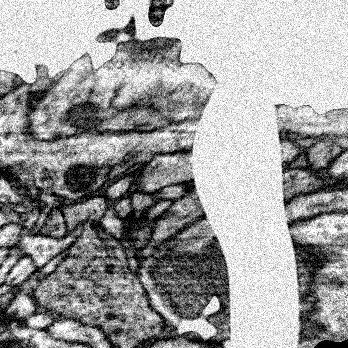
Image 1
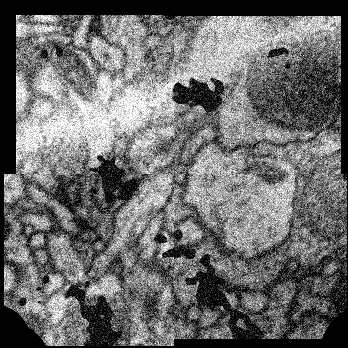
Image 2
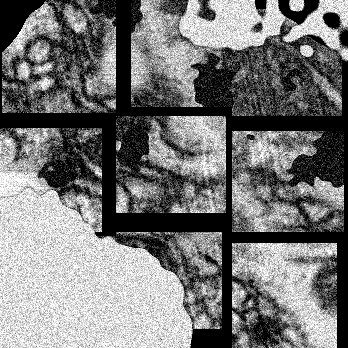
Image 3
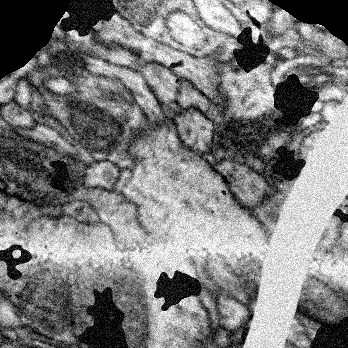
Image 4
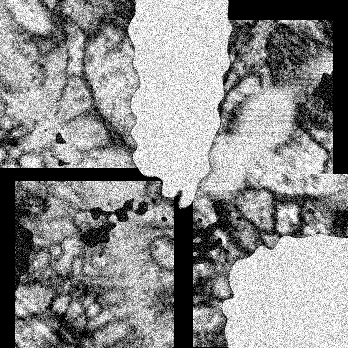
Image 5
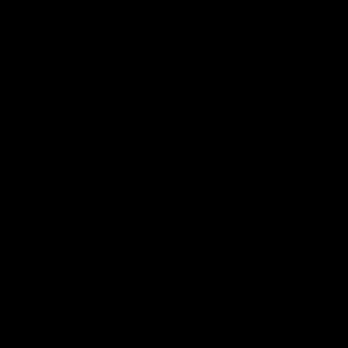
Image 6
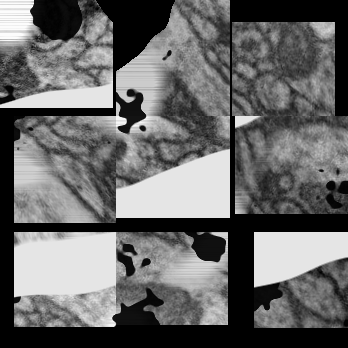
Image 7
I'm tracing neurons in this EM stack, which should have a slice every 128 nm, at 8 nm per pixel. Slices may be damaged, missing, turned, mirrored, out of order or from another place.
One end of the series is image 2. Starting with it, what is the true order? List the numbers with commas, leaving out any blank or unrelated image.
2, 5, 4, 7, 3, 1

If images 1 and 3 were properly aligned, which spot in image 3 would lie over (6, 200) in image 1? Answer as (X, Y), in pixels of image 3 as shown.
(31, 83)

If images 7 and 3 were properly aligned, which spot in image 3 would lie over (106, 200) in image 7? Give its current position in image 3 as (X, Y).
(168, 244)

